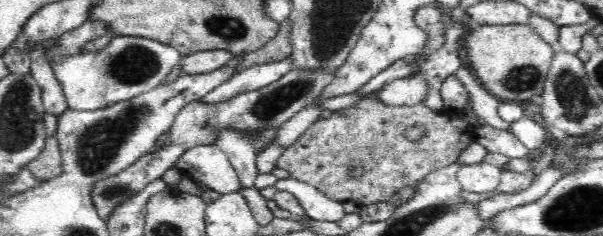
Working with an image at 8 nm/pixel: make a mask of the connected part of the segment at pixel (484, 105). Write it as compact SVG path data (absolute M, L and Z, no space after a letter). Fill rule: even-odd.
M461 65L459 73L456 78L460 78L465 89L472 97L471 107L474 112L479 116L485 124L488 124L500 130L513 130L512 123L506 122L498 114L498 100L492 95L477 79L474 78L473 72L468 70L465 66Z

